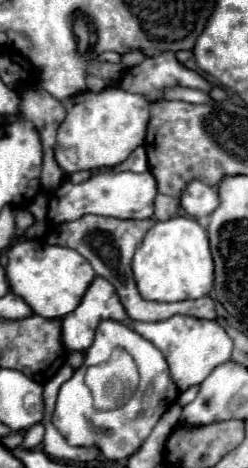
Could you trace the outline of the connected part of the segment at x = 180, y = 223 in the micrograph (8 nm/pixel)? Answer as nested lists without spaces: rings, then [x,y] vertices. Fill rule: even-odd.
[[[176,216],[166,222],[156,222],[138,246],[132,270],[144,300],[180,302],[188,298],[202,298],[214,286],[214,260],[208,232],[190,216]]]

